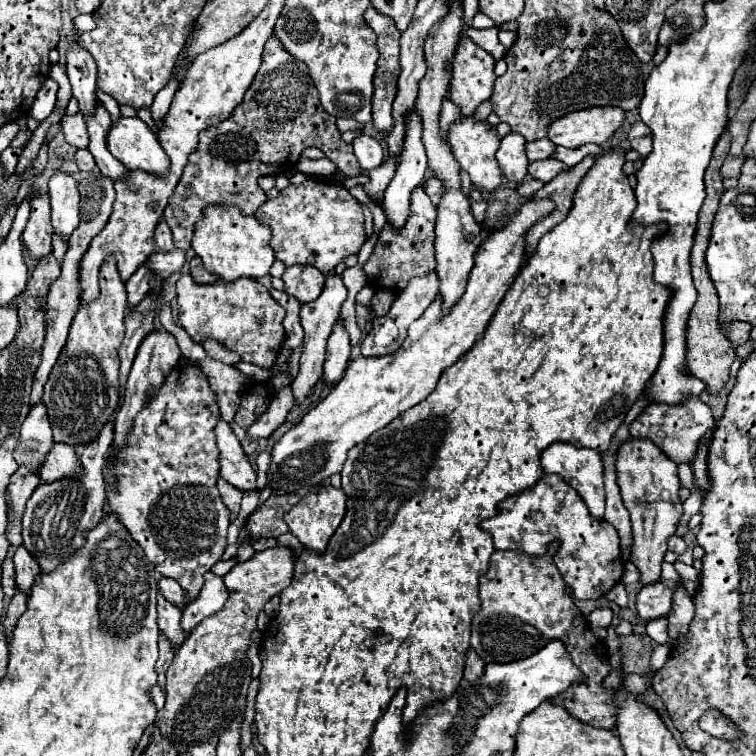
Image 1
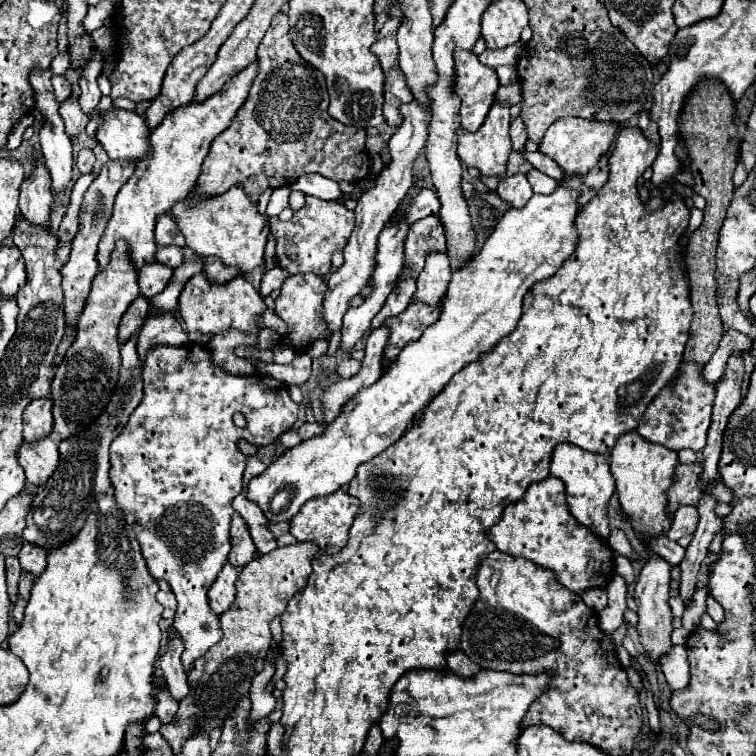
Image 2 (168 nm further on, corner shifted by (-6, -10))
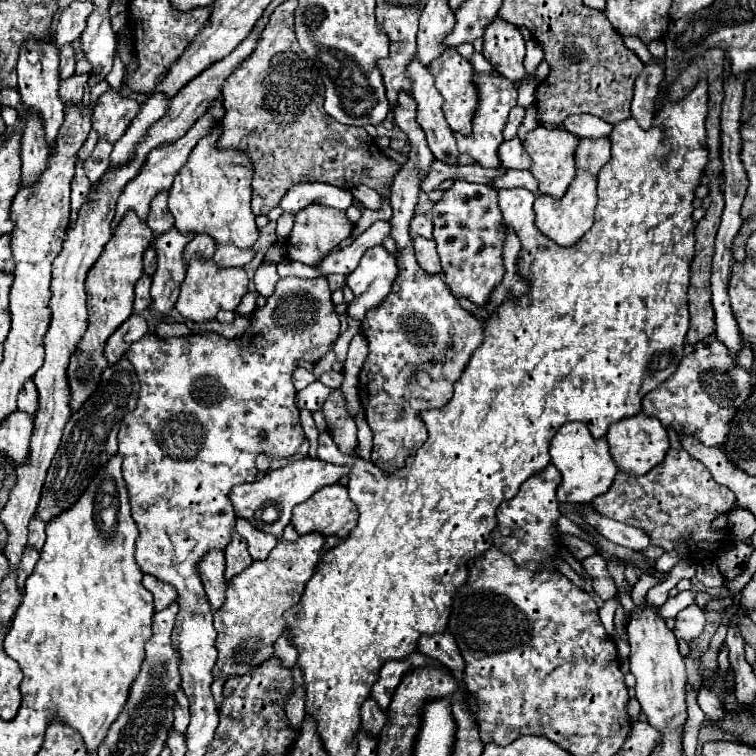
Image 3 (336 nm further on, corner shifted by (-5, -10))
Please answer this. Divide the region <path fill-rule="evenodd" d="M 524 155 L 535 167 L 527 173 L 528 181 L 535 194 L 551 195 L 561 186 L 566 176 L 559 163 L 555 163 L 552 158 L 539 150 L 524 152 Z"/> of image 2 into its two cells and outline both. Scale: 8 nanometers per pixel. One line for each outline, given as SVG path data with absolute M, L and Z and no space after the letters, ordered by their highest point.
M539 150L524 152L524 155L529 163L532 163L538 171L556 179L556 181L562 182L563 178L566 177L559 163L555 163L552 158L548 157L548 155L544 155L544 153L541 153Z
M536 168L528 172L527 176L535 194L551 195L559 186L561 186L561 182L545 175Z

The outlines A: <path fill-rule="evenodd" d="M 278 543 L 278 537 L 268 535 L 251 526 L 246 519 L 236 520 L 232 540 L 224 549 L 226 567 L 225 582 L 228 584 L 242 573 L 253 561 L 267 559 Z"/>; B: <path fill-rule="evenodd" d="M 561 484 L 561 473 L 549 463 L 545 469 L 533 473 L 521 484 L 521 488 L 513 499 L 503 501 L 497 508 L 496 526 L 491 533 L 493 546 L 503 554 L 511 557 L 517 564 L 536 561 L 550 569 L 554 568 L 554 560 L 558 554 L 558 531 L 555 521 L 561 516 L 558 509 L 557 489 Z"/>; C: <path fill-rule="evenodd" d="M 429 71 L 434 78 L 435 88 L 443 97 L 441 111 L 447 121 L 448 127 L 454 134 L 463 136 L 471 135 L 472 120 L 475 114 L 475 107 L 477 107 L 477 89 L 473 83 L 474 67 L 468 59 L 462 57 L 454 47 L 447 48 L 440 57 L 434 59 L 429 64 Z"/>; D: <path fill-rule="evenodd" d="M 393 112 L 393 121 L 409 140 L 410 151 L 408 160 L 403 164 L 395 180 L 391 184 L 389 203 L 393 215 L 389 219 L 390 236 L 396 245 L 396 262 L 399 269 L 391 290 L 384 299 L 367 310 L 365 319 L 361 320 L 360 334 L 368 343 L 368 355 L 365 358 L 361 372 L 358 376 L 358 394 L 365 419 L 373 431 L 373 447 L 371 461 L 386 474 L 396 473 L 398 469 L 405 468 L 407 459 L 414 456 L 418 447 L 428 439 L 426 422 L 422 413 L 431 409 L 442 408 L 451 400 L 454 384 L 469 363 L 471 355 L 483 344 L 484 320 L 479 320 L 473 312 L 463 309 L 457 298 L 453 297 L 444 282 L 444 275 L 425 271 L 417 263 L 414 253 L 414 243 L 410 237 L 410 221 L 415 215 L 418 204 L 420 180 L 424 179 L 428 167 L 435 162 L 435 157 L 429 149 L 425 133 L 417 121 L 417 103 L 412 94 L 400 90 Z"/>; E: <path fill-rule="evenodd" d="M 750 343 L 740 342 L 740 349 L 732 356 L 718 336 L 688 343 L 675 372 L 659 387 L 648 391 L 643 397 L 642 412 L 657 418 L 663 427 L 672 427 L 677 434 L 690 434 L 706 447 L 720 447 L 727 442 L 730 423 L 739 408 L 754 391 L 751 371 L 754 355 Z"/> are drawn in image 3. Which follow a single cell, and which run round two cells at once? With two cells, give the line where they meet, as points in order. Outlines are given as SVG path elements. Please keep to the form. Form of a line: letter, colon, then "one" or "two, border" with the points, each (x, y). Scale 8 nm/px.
A: two, border (234, 531), (246, 543), (248, 554), (253, 560)
B: one
C: one
D: one
E: one

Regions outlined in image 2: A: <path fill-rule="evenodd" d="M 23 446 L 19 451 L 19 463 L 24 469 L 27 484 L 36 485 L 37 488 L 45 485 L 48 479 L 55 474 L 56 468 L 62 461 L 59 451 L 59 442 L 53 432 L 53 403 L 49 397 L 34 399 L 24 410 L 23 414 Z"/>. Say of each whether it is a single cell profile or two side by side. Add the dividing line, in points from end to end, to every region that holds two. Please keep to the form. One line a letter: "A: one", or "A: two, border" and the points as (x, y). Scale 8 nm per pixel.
A: two, border (53, 436), (46, 437), (40, 441), (25, 443)

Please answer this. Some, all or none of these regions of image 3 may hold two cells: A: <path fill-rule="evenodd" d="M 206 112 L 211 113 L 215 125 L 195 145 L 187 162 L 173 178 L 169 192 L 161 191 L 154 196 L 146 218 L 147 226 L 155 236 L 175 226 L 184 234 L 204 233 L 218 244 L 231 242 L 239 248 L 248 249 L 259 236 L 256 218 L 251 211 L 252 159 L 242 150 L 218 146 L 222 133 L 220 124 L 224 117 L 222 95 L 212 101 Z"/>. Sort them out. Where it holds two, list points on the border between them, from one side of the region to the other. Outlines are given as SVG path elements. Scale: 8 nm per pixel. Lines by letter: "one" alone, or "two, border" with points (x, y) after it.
A: two, border (169, 192), (167, 195), (167, 205), (168, 210), (172, 214), (174, 225)

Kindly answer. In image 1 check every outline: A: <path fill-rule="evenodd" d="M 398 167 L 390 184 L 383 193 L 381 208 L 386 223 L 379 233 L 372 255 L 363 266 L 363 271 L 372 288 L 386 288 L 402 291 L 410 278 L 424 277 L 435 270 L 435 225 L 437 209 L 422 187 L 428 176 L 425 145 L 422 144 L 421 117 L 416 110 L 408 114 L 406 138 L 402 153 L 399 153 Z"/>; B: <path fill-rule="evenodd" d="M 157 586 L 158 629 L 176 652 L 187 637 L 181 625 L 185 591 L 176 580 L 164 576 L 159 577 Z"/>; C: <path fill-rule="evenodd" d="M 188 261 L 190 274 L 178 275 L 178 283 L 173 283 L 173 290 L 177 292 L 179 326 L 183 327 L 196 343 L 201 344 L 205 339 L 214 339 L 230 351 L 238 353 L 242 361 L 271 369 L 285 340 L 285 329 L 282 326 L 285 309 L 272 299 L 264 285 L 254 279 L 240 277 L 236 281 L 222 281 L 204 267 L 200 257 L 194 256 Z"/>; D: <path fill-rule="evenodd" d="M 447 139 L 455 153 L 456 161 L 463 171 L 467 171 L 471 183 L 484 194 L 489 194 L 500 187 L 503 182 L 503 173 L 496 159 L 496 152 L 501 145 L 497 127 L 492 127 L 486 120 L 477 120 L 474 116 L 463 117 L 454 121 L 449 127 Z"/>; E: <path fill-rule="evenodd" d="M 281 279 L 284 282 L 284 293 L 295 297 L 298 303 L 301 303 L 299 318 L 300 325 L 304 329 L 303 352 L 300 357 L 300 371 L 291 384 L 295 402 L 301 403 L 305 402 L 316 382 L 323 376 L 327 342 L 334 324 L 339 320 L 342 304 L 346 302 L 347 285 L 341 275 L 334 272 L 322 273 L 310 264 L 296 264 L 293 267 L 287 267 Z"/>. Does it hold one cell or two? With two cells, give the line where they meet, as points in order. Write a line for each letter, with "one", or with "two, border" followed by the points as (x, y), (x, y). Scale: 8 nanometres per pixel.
A: two, border (420, 183), (410, 195), (409, 215), (403, 227), (397, 230), (389, 223), (387, 224)
B: two, border (158, 590), (169, 602), (182, 608)
C: two, border (189, 275), (198, 283), (209, 283), (218, 280)
D: one
E: two, border (327, 274), (317, 297), (301, 305)

